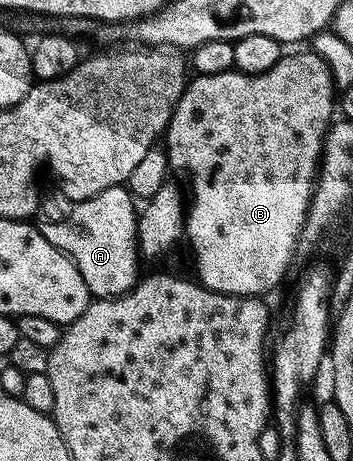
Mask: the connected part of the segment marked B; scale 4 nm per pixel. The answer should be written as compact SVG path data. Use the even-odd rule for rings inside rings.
M314 51L291 53L280 57L279 62L264 73L249 74L232 71L208 77L196 76L188 80L181 99L171 113L171 121L165 130L165 152L168 166L187 176L191 184L189 200L186 202L185 242L195 256L195 273L198 284L214 293L224 293L230 297L263 297L270 289L275 289L283 281L291 260L295 257L295 244L300 244L303 224L307 222L307 208L311 194L315 191L315 178L319 172L319 159L323 156L323 139L332 124L331 112L337 109L337 86L329 67Z

